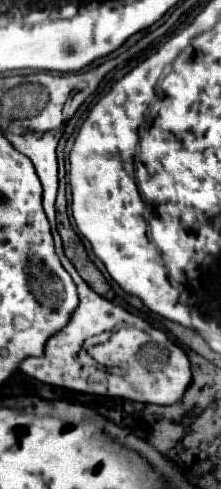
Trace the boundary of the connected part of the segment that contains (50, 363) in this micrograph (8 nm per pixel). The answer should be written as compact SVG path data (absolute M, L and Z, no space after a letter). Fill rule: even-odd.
M56 239L56 253L64 269L70 273L70 277L74 279L78 287L80 305L72 313L70 323L46 343L44 357L24 359L19 367L20 372L42 383L64 387L78 393L120 397L128 401L154 403L154 405L162 405L160 403L162 399L164 401L168 399L170 401L168 405L180 401L192 379L190 361L186 353L178 345L174 345L174 341L170 341L164 331L150 327L150 333L148 333L148 325L144 319L96 295L86 285L86 281L76 273L68 257L62 253L60 239ZM104 331L114 331L114 333L112 337L108 337L108 333ZM148 343L150 343L150 349L146 349Z

